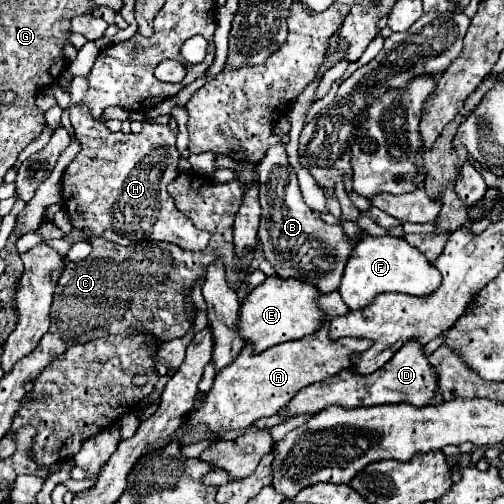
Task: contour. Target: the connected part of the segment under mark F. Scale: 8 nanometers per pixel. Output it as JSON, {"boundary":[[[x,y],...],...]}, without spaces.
{"boundary":[[[363,235],[359,245],[351,251],[351,257],[345,265],[343,279],[339,285],[341,297],[349,309],[363,309],[369,305],[379,293],[405,293],[413,297],[427,297],[441,285],[441,273],[435,269],[425,253],[419,253],[413,245],[409,245],[401,237],[373,237]]]}

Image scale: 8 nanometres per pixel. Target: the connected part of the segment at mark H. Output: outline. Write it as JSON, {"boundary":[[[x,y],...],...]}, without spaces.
{"boundary":[[[77,103],[71,107],[71,125],[83,149],[63,173],[61,199],[67,211],[69,223],[73,225],[71,233],[63,235],[63,239],[67,239],[69,243],[77,243],[77,241],[91,243],[91,239],[95,237],[105,237],[107,241],[113,241],[119,245],[135,245],[139,241],[155,239],[155,241],[175,243],[187,251],[201,251],[207,247],[209,233],[195,229],[193,221],[187,215],[183,215],[179,209],[175,209],[173,197],[167,193],[167,185],[179,175],[177,173],[179,151],[175,147],[175,133],[167,125],[145,123],[143,131],[137,135],[123,133],[123,131],[109,133],[107,125],[103,121],[93,119],[91,109],[87,109],[87,105],[83,103]]]}

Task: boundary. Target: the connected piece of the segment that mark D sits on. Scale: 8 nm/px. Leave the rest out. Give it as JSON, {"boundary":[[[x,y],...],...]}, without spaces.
{"boundary":[[[407,341],[407,345],[403,345],[403,349],[399,349],[383,369],[377,369],[371,375],[341,371],[339,375],[323,383],[315,383],[309,385],[307,389],[301,389],[281,413],[295,417],[303,413],[319,413],[329,405],[343,405],[355,409],[355,407],[371,407],[371,405],[409,403],[415,407],[425,407],[429,403],[443,401],[439,397],[437,383],[439,381],[435,377],[435,367],[429,363],[429,355],[425,355],[425,345],[419,345],[419,341]]]}

